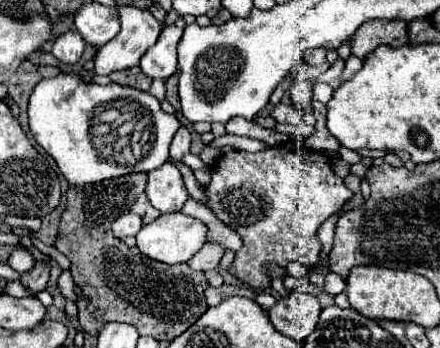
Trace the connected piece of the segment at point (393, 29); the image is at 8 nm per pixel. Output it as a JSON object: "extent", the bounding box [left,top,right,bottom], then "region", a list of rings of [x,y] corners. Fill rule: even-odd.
{"extent":[352,19,408,59],"region":[[[386,19],[366,21],[352,37],[352,53],[364,59],[370,51],[374,51],[382,43],[392,47],[400,47],[408,43],[408,23],[386,21]]]}

